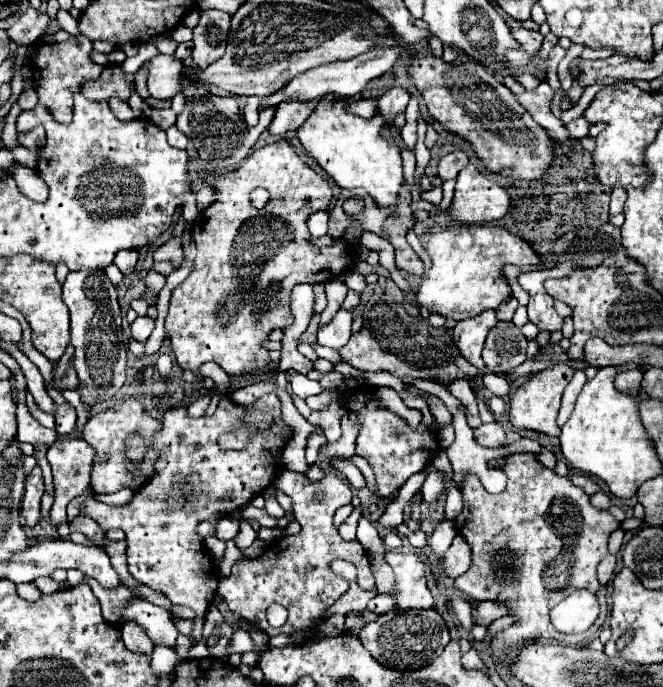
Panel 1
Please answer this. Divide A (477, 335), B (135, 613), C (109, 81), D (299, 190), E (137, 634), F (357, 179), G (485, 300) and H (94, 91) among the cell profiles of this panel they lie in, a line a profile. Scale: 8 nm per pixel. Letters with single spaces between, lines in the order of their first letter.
A
B
C H
D
E
F
G

